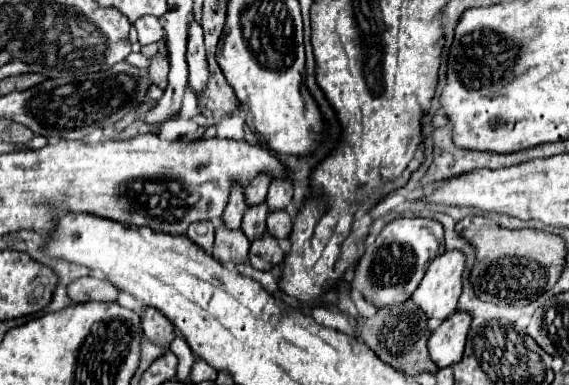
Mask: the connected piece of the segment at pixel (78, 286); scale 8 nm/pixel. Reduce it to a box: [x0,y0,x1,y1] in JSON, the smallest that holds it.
[69,277,119,303]

